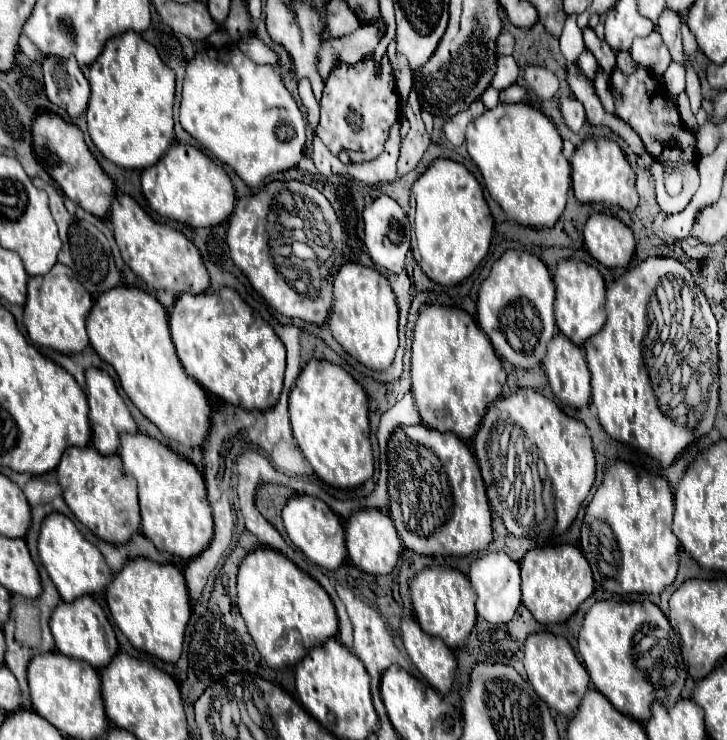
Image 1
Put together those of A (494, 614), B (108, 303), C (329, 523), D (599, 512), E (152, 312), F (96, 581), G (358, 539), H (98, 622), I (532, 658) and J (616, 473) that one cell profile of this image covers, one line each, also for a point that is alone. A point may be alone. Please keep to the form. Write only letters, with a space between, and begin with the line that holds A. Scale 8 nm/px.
A
B E
C
D J
F
G
H
I

